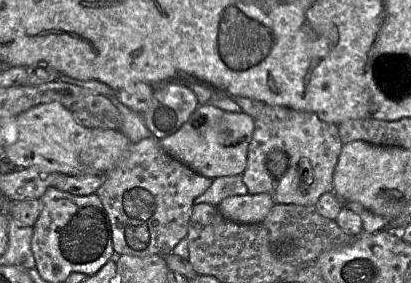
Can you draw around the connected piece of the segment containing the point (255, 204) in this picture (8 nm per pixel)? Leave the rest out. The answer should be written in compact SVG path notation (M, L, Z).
M269 193L230 196L223 199L217 208L222 216L241 224L262 223L275 205Z

